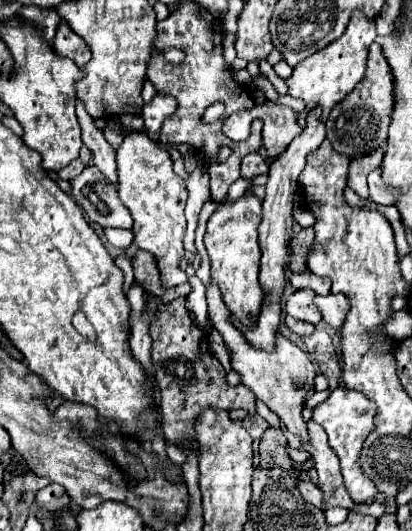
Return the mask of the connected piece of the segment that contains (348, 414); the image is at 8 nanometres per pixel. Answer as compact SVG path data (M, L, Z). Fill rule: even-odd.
M346 387L334 389L328 401L318 405L312 415L312 419L324 427L328 435L328 445L340 459L340 471L344 477L344 485L356 503L362 503L364 499L374 497L378 493L376 485L360 469L360 451L364 447L364 439L374 431L374 415L376 415L376 405L372 403L372 399L368 399L366 395L358 391L350 391Z

